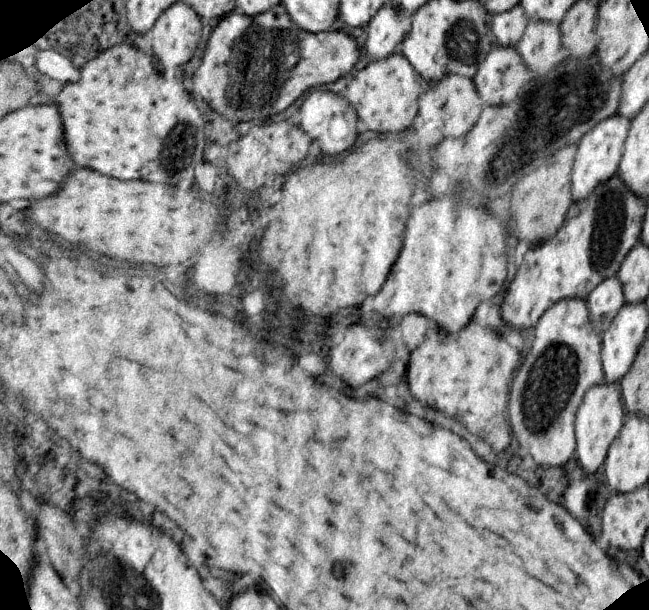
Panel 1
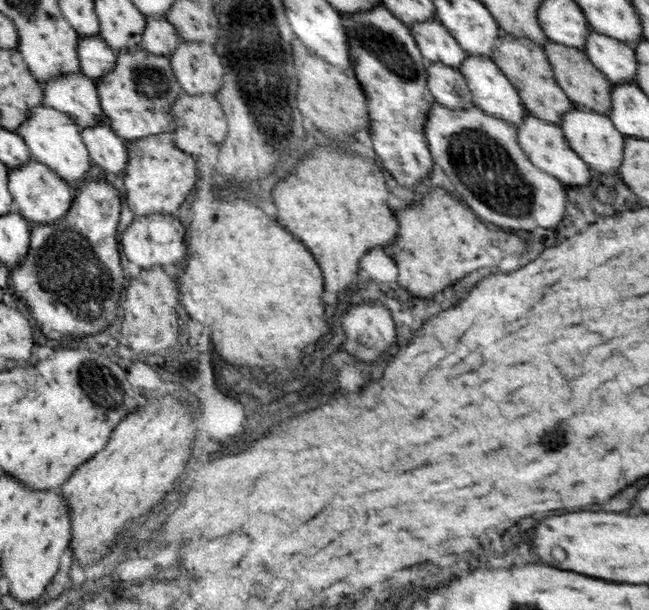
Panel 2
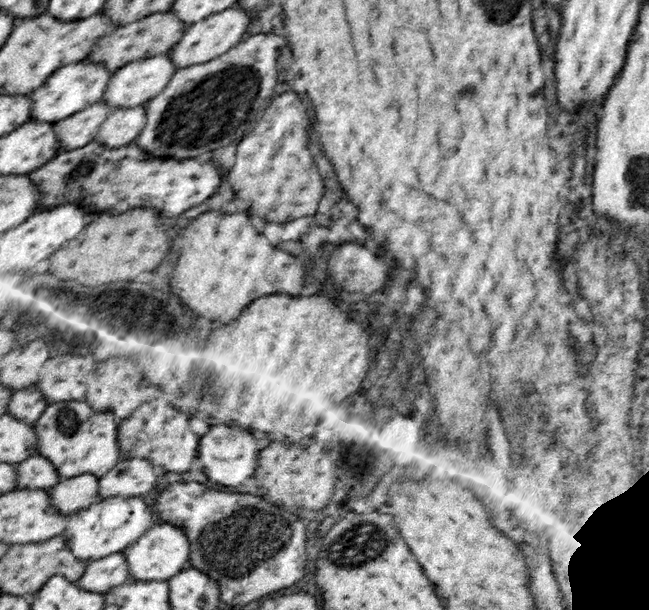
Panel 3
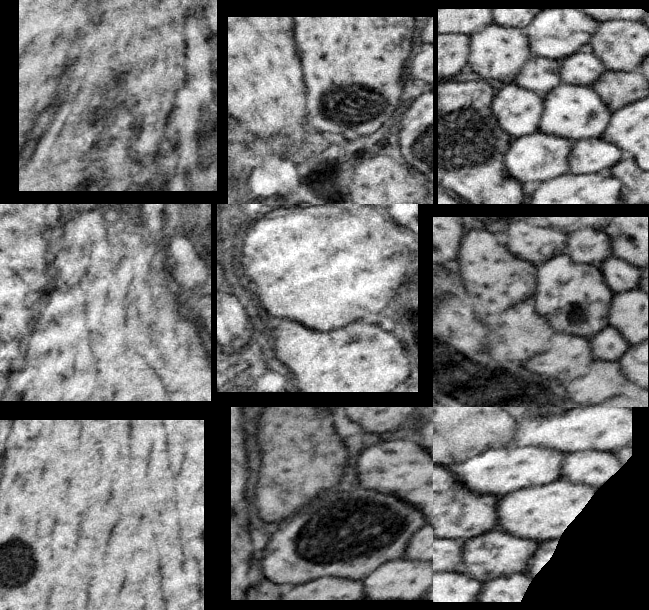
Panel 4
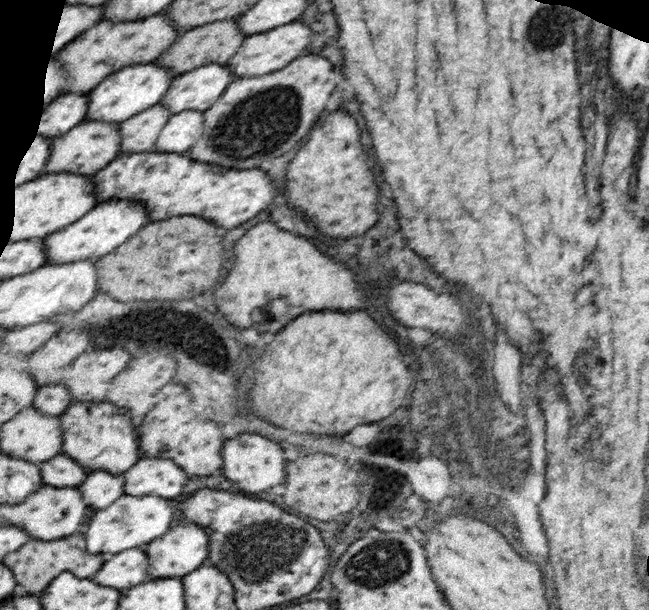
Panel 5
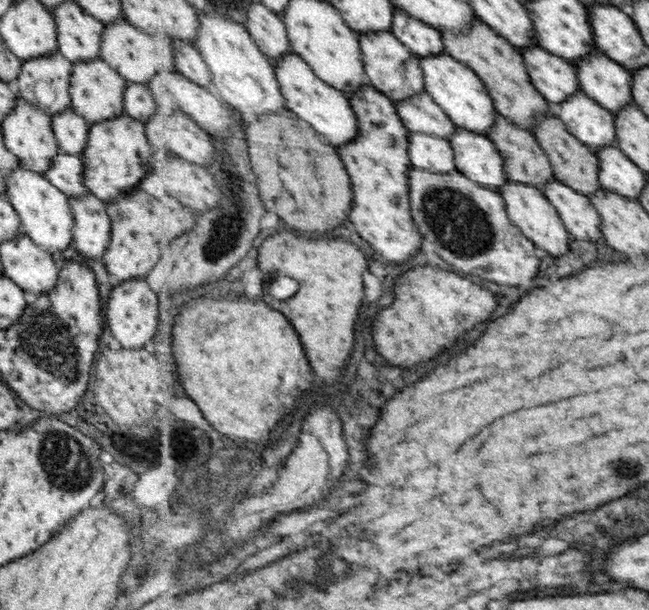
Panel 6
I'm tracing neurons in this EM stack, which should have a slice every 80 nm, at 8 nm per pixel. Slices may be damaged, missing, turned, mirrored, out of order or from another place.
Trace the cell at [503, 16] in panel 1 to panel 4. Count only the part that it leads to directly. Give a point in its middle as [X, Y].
[608, 344]

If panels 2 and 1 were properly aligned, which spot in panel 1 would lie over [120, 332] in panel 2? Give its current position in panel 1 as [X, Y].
[228, 143]

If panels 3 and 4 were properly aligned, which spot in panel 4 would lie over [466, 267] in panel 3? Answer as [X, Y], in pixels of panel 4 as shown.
[139, 302]

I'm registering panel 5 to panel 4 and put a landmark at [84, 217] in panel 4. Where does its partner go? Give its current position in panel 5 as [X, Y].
[575, 363]

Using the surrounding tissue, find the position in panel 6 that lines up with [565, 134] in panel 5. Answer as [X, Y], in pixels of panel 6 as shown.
[529, 518]

